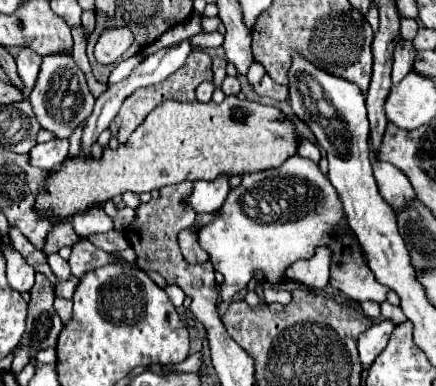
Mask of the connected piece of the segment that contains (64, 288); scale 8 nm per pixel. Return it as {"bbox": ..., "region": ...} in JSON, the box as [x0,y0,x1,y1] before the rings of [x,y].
{"bbox":[54,276,78,298],"region":[[[70,276],[68,282],[58,282],[58,284],[56,284],[54,294],[60,296],[60,298],[72,298],[72,294],[74,294],[74,290],[76,290],[76,284],[78,284],[78,278],[76,278],[76,276]]]}

